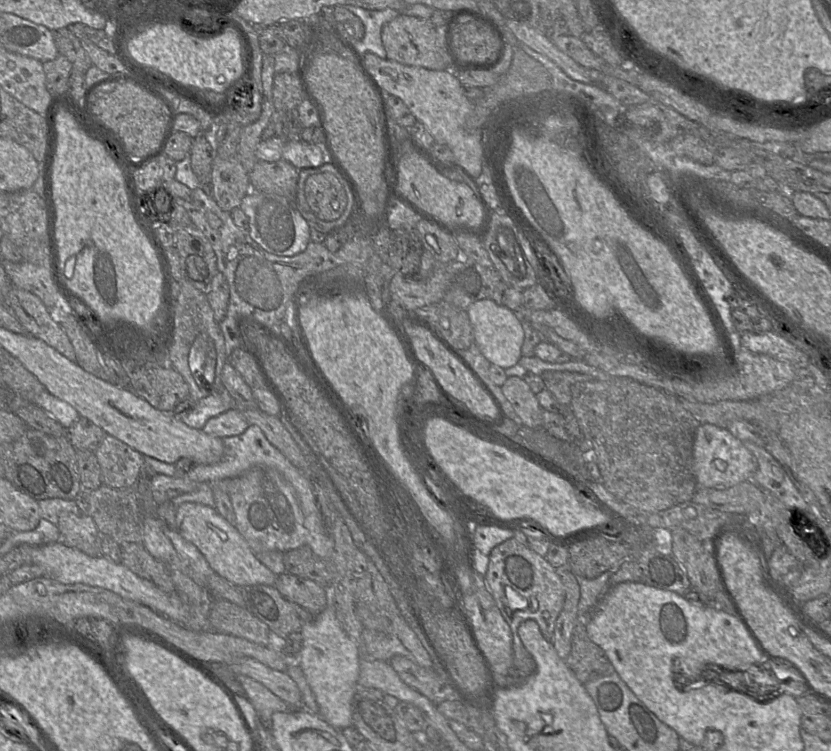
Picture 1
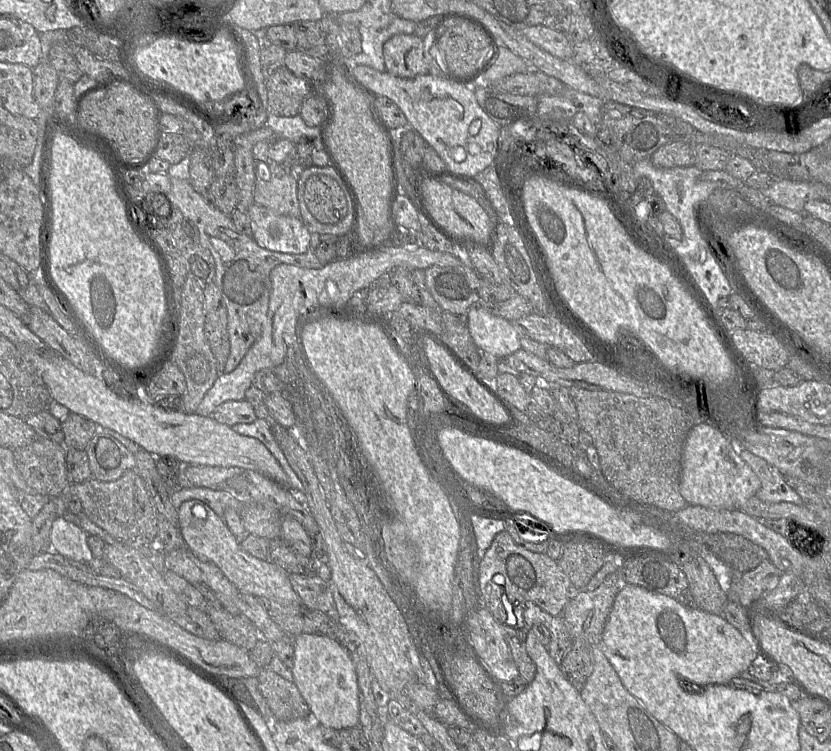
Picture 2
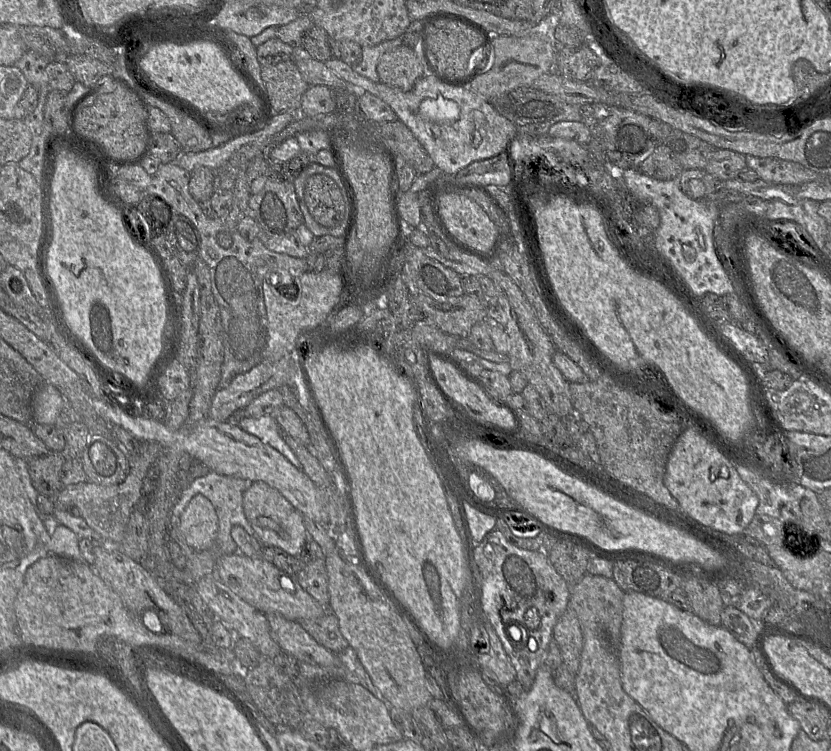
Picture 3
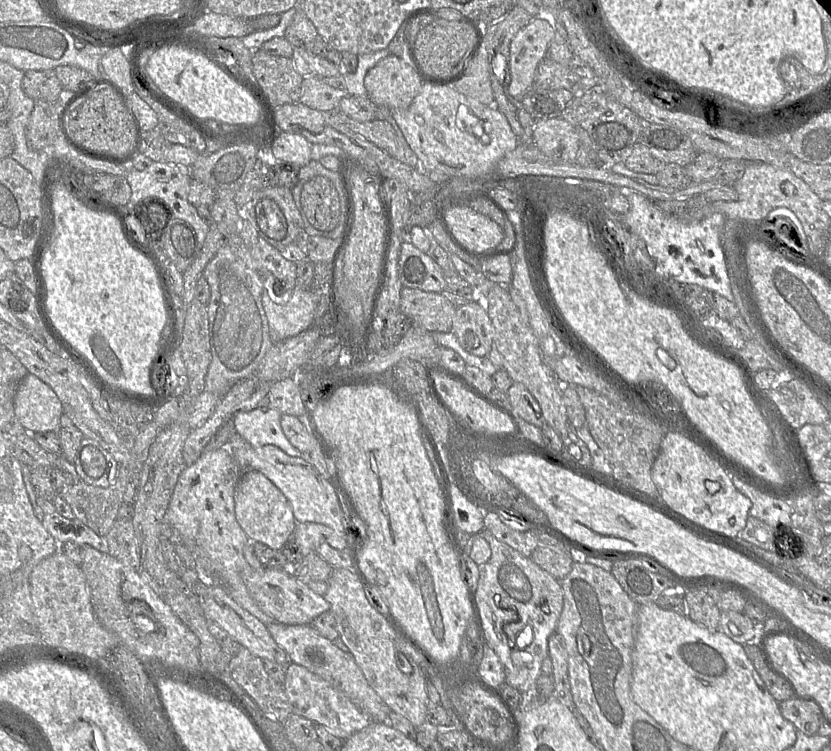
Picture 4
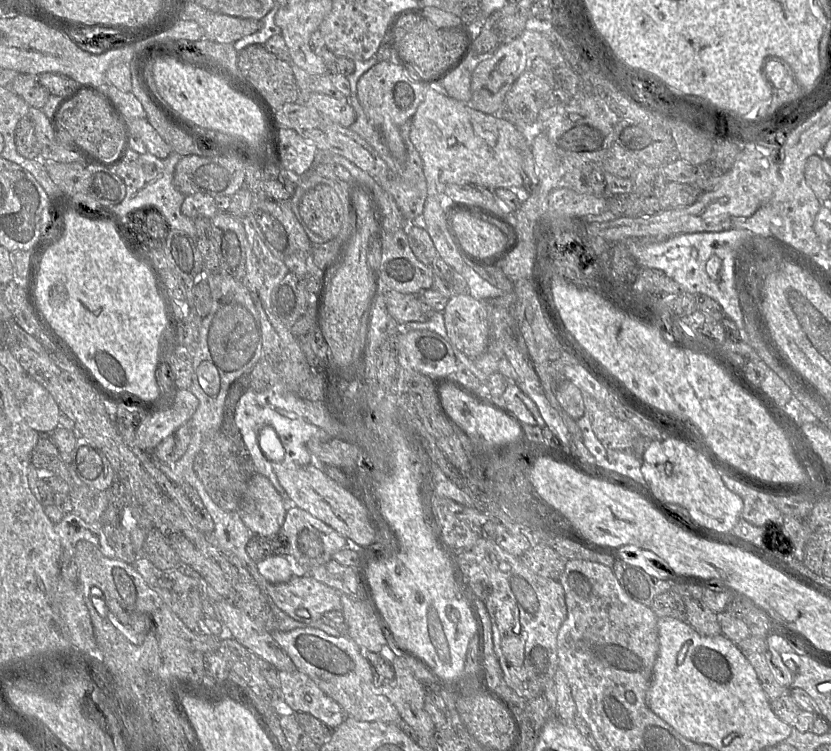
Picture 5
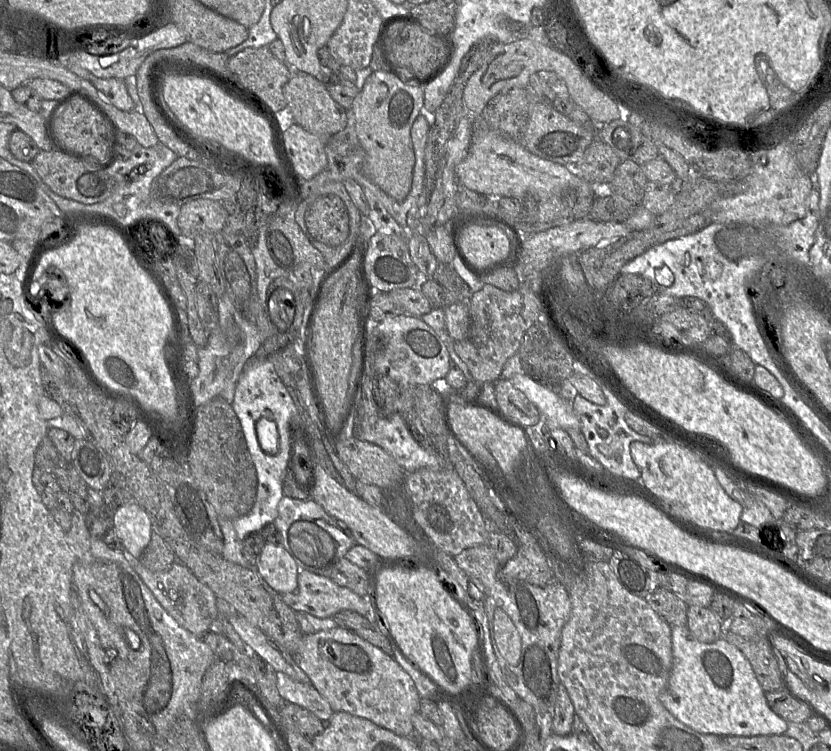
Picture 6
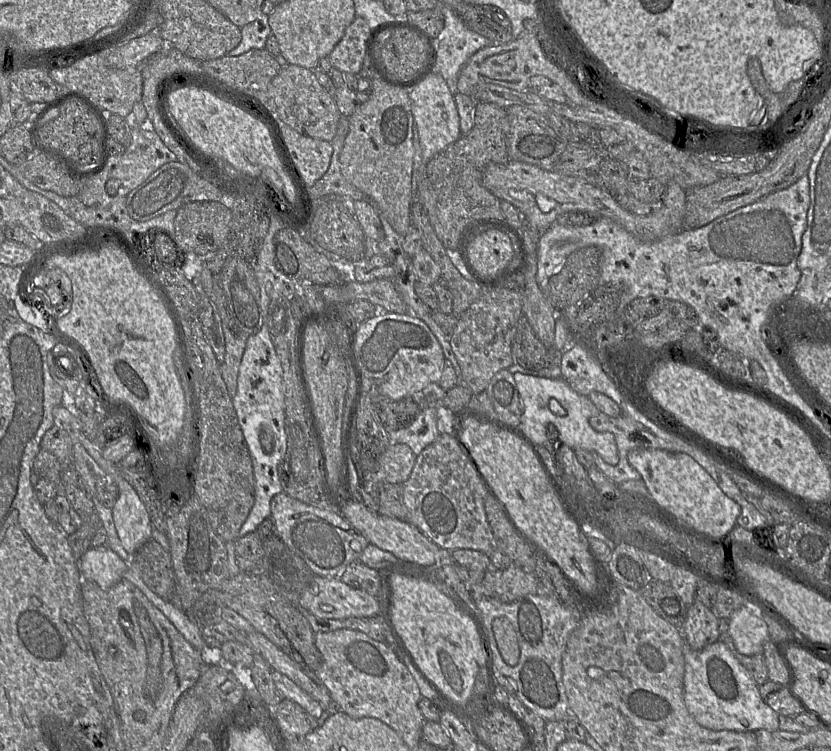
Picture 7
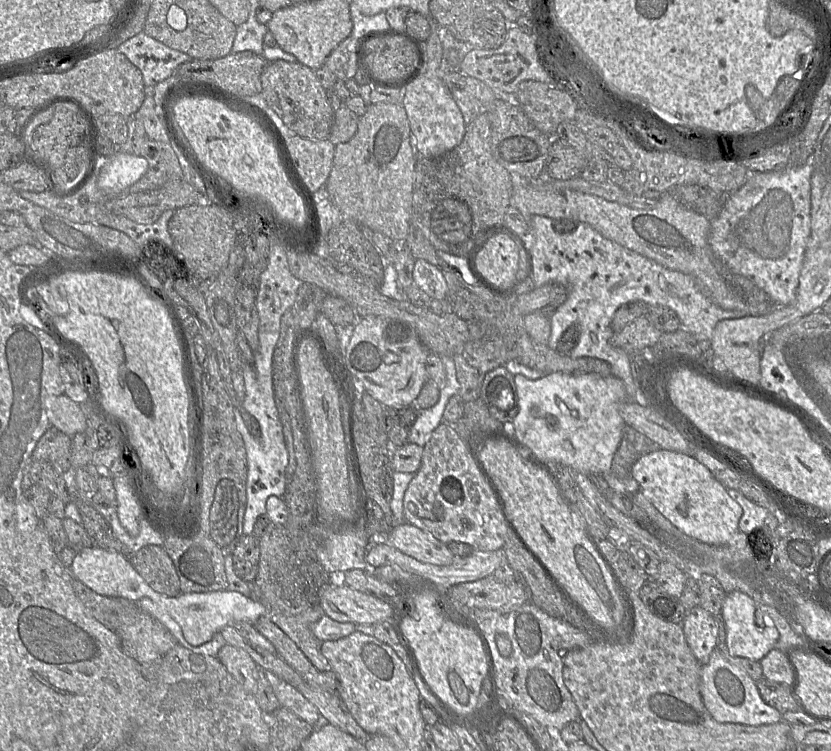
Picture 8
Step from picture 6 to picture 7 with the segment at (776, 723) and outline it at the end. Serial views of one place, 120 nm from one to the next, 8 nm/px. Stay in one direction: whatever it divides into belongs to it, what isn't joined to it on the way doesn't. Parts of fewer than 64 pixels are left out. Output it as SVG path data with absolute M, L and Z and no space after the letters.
M684 639L684 702L702 727L722 731L779 730L779 715L762 700L759 686L722 641L694 650Z

